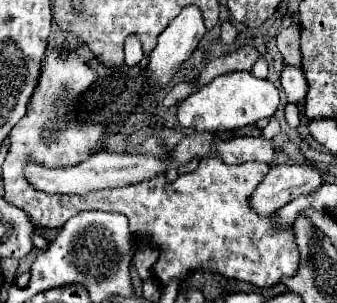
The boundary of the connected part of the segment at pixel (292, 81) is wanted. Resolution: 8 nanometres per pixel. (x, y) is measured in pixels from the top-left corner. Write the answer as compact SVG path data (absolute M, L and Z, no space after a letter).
M284 66L282 74L280 74L280 84L292 102L306 98L306 80L304 80L304 74L300 68Z

